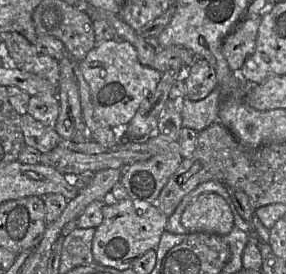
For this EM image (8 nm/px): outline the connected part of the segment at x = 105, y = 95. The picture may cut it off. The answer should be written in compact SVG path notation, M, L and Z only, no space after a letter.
M119 39L96 43L78 67L89 86L96 119L112 128L128 125L140 104L156 89L162 75L150 66L143 66L134 46Z

